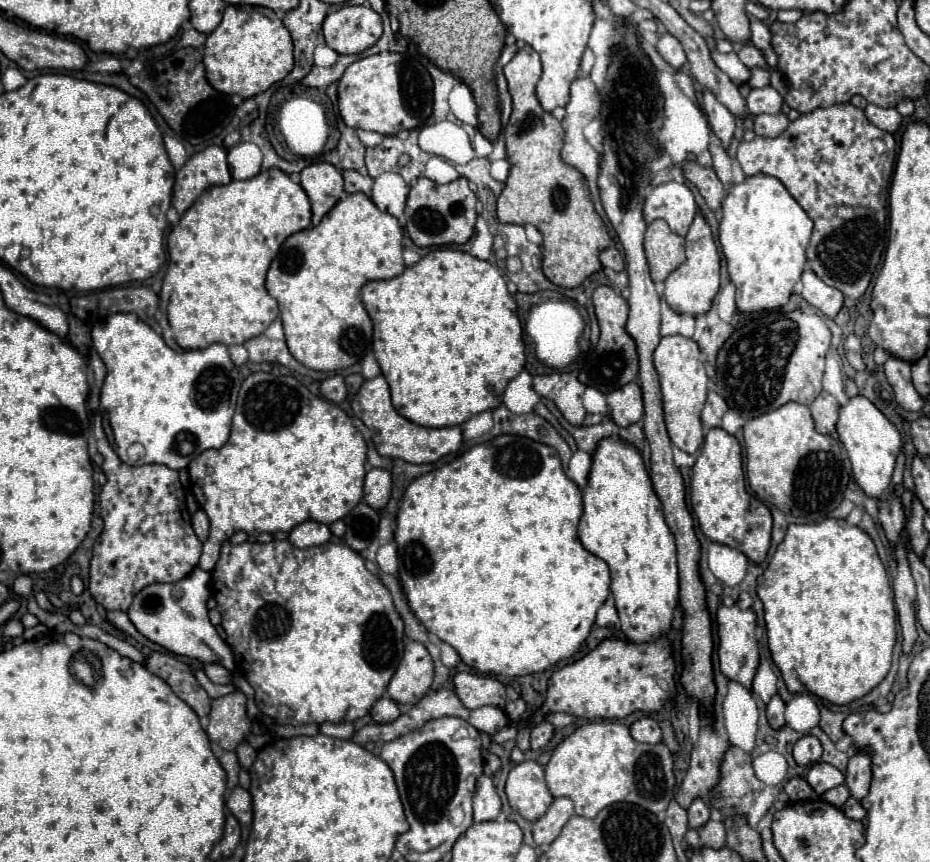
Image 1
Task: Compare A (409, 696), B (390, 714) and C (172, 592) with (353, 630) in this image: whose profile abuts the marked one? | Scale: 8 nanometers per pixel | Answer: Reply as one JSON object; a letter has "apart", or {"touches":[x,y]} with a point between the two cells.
{"A":{"touches":[396,667]},"B":{"touches":[375,702]},"C":{"touches":[232,654]}}

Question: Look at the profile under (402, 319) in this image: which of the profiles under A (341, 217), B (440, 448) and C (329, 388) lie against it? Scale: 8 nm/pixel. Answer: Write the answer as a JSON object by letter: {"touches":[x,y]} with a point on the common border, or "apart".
{"A":{"touches":[364,305]},"B":{"touches":[408,418]},"C":"apart"}

